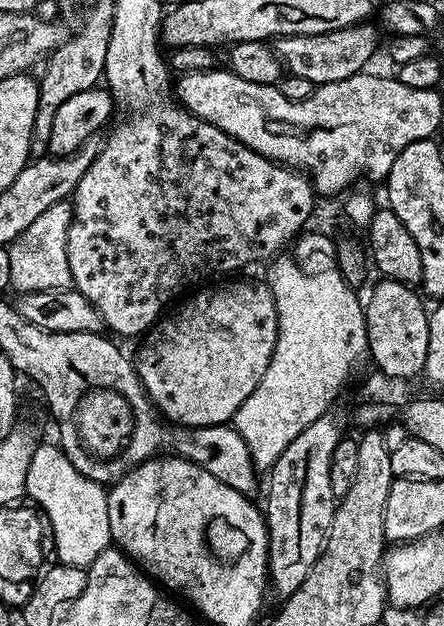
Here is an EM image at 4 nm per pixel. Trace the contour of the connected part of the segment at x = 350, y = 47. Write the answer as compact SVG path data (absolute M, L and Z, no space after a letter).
M366 22L323 34L283 36L276 41L275 51L284 71L290 76L308 78L315 86L343 82L343 78L351 78L357 72L366 71L368 64L365 63L377 52L377 32L371 25Z

